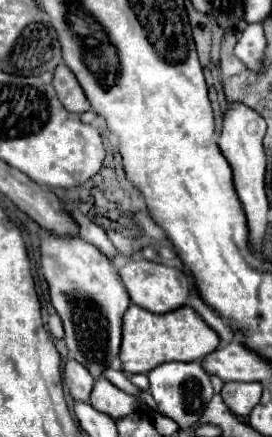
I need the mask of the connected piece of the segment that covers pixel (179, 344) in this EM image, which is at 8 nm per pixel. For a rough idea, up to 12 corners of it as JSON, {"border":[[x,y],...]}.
{"border":[[190,308],[124,314],[122,370],[212,354],[218,334]]}

